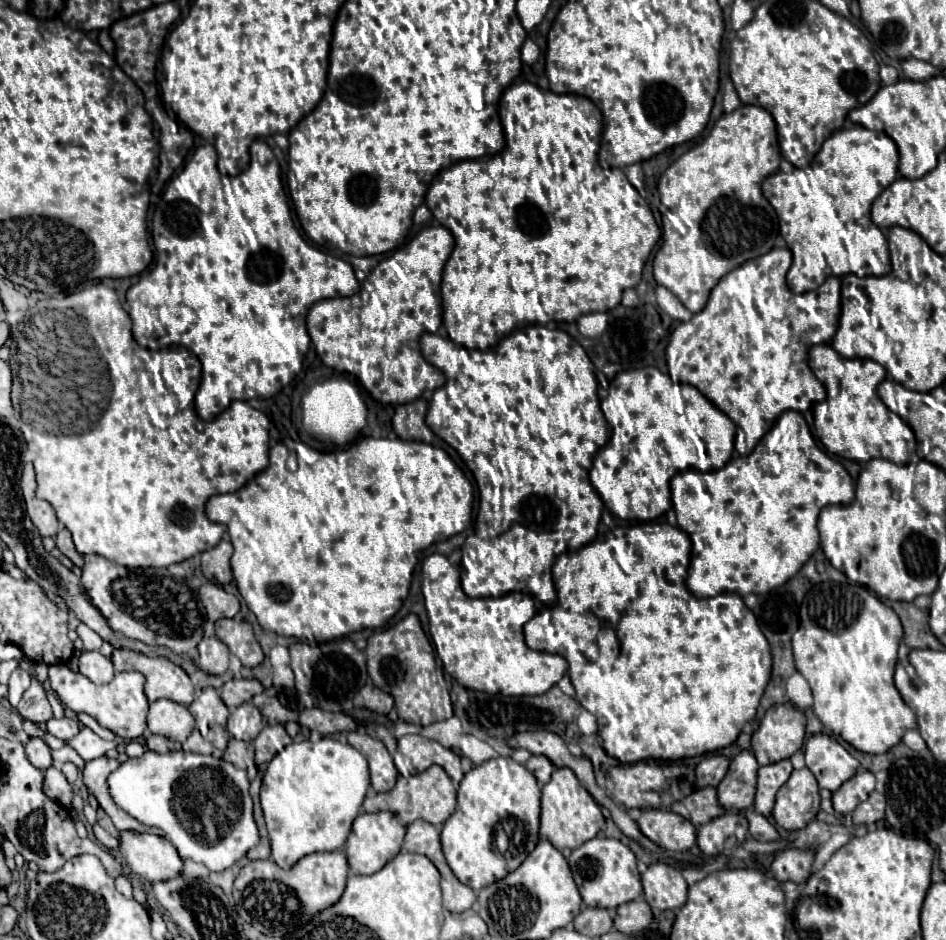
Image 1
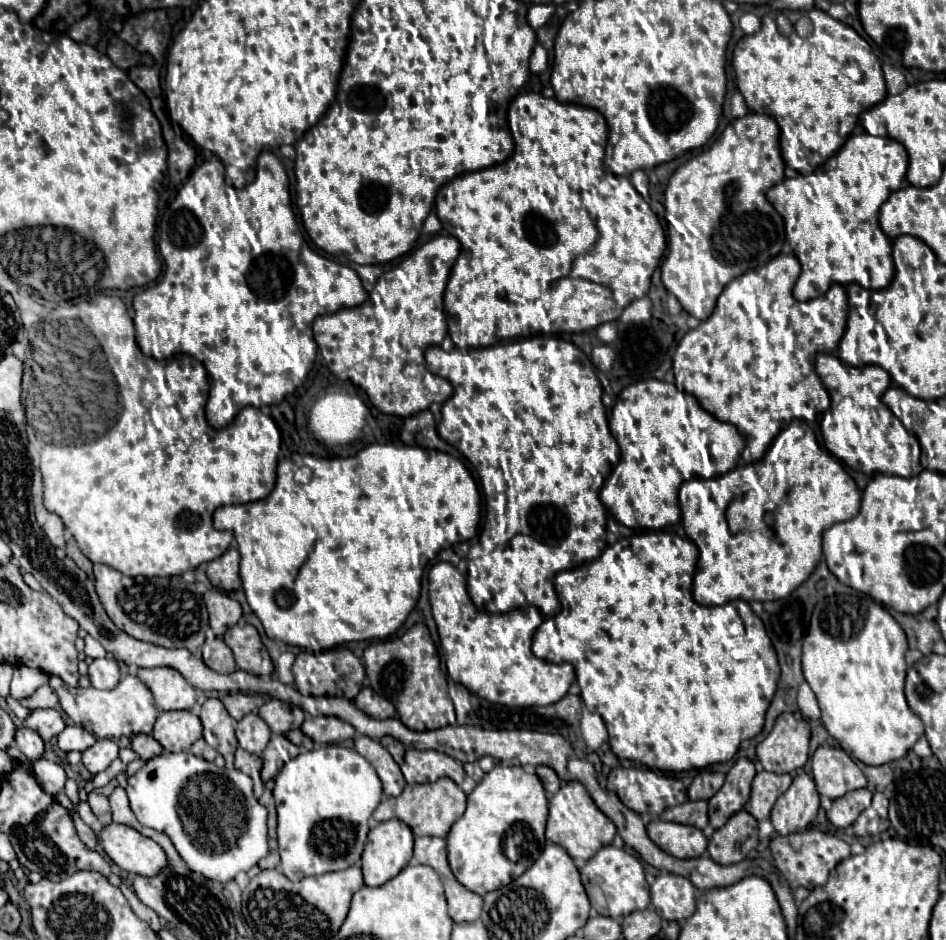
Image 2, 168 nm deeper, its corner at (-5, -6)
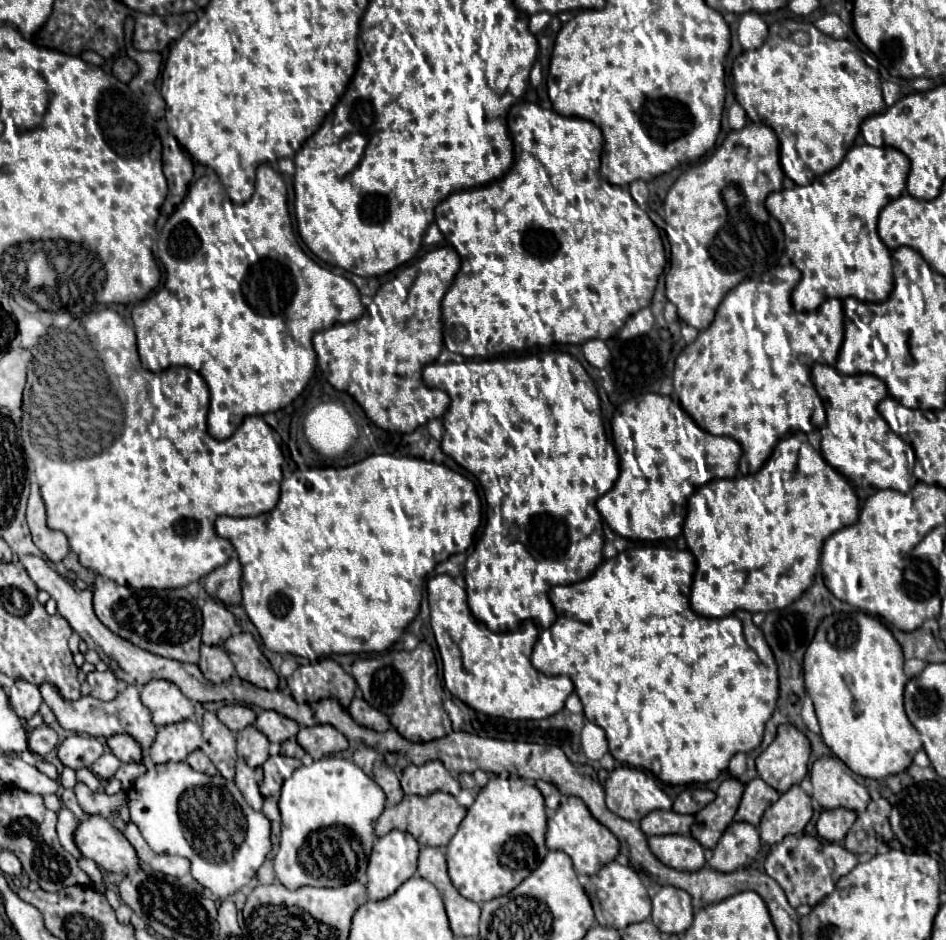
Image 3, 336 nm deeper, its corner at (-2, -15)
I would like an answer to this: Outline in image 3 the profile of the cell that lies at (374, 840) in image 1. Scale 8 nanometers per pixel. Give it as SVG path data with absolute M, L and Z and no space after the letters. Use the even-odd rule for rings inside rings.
M390 831L388 835L380 837L374 843L370 861L368 861L368 895L374 901L390 897L404 881L408 881L416 869L418 869L418 853L420 853L420 843L404 831Z

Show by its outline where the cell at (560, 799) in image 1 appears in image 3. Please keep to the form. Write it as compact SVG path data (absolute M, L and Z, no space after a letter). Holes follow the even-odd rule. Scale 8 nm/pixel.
M564 797L554 817L548 819L546 847L564 851L566 855L570 855L576 873L582 873L582 875L596 875L604 865L612 863L620 851L618 839L590 815L588 807L584 807L580 797Z

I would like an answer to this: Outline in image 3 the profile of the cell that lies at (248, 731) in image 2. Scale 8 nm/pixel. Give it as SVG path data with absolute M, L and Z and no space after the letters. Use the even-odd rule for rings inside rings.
M246 727L246 729L242 729L240 733L238 733L238 757L242 757L242 759L246 759L246 763L250 765L250 767L258 767L258 765L262 765L266 759L268 759L268 739L266 739L266 735L264 733L260 733L256 727Z

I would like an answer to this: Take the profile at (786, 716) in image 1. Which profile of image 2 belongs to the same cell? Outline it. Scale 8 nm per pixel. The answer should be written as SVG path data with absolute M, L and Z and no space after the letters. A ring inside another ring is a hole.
M785 712L775 720L769 736L757 744L757 758L767 772L785 774L803 768L809 756L809 724Z

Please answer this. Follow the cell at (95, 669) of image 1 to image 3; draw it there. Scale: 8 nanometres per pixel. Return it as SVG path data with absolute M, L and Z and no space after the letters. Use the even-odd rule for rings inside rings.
M106 669L102 673L100 671L88 673L88 683L92 687L92 697L96 697L100 701L112 701L120 691L120 683L110 669Z

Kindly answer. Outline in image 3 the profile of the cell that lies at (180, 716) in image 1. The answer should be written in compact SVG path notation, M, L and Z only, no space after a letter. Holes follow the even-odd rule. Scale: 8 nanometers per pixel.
M180 721L158 729L154 747L150 747L150 757L154 763L184 761L188 753L200 749L202 727L196 721Z

